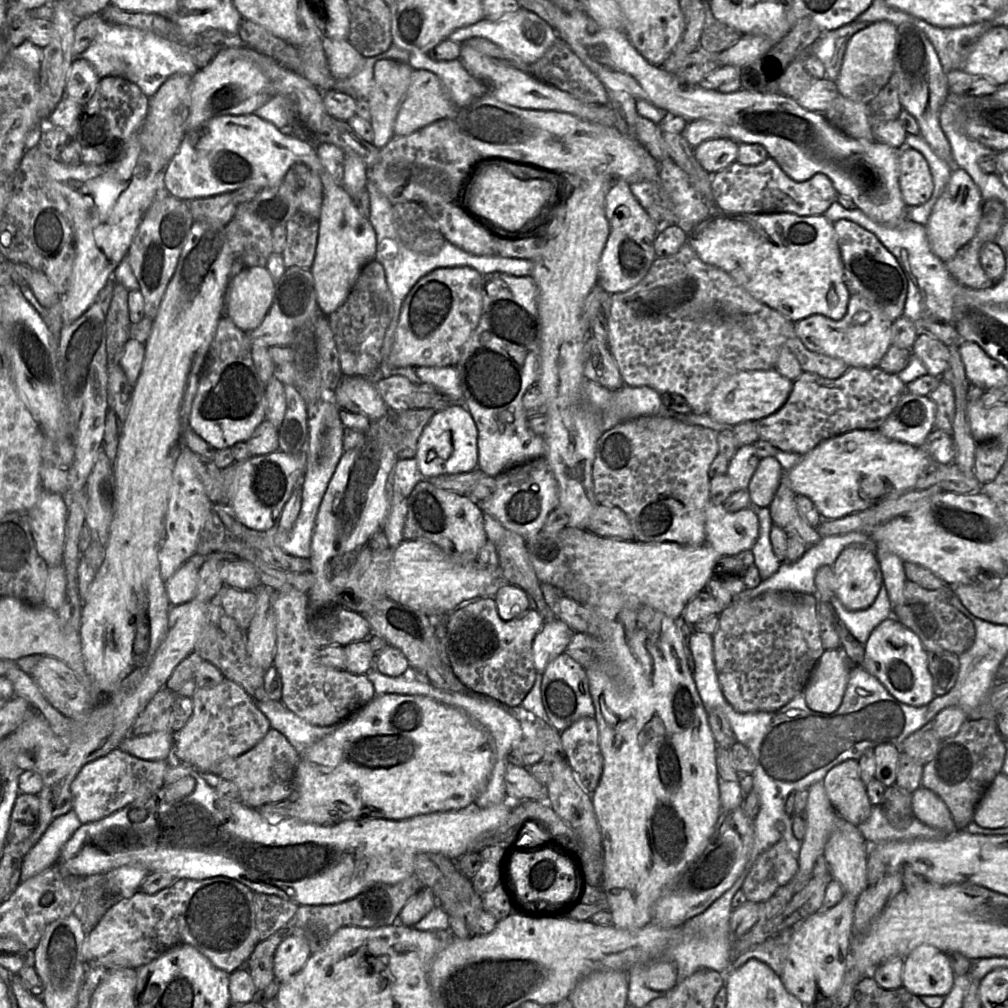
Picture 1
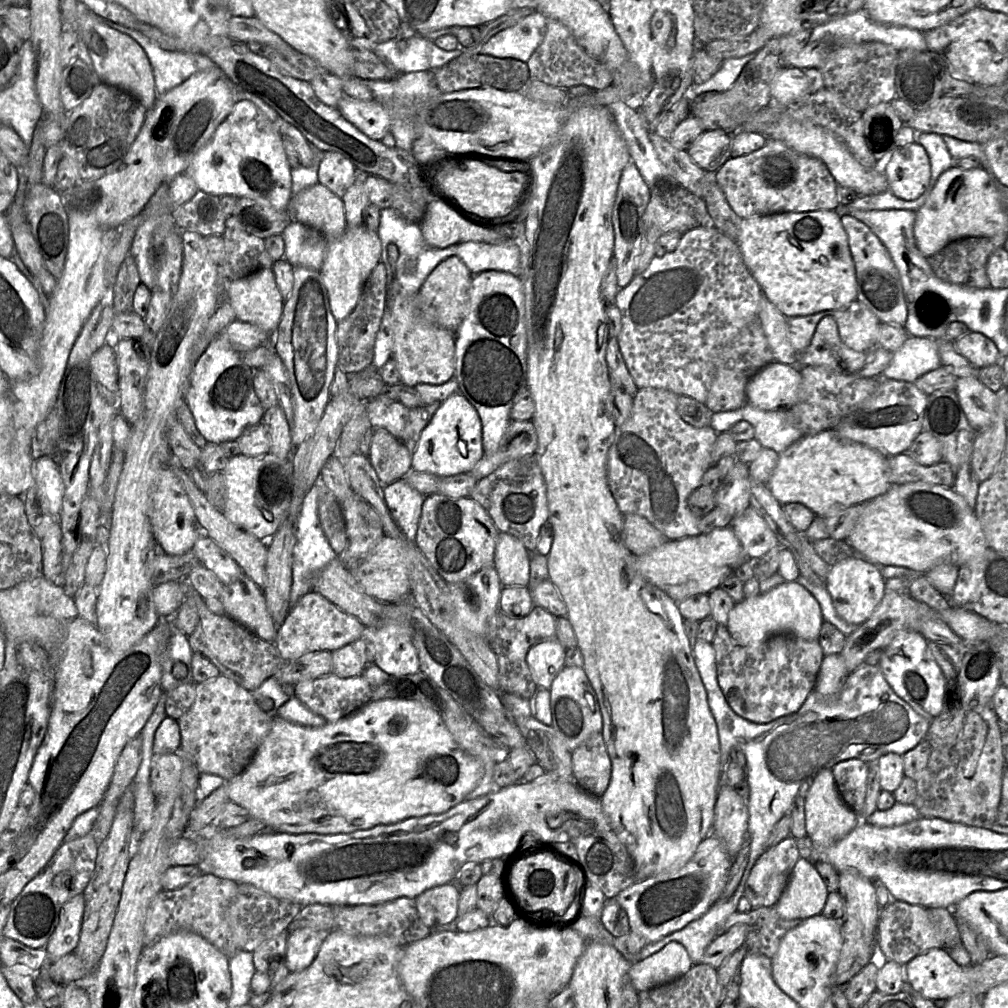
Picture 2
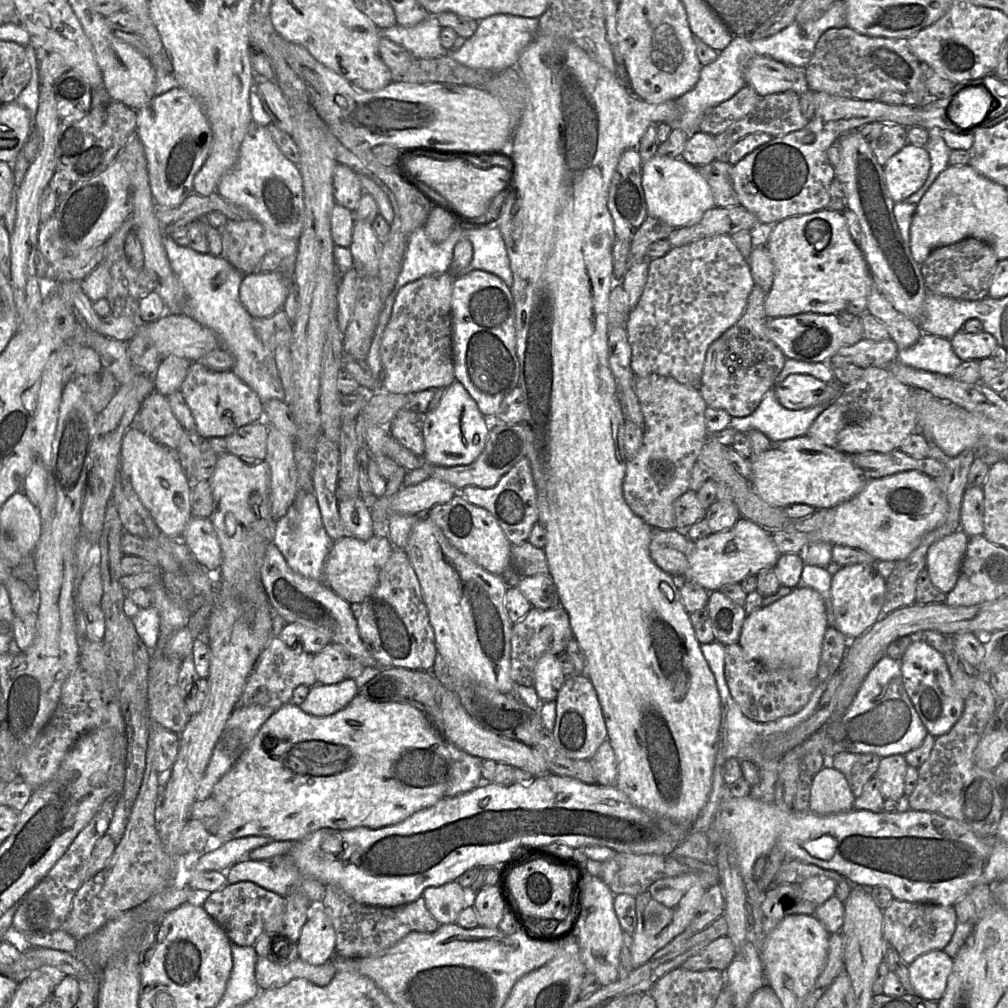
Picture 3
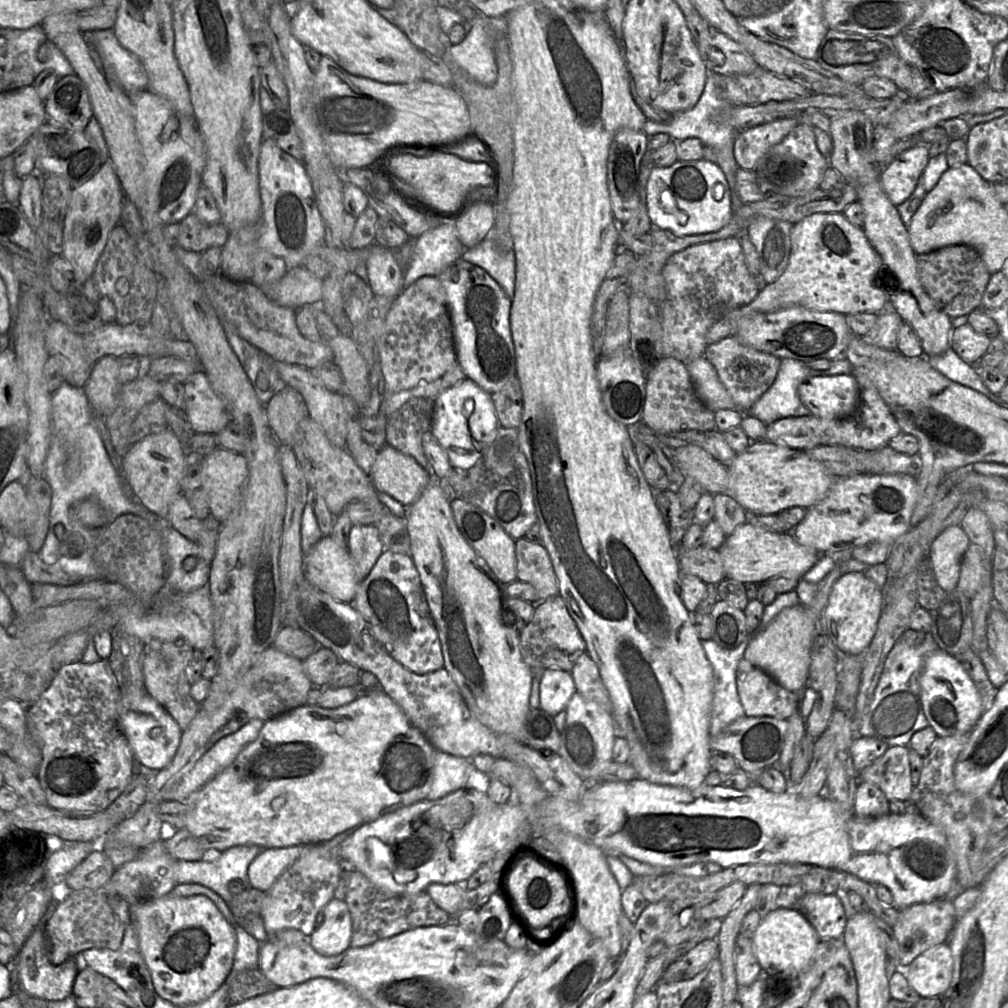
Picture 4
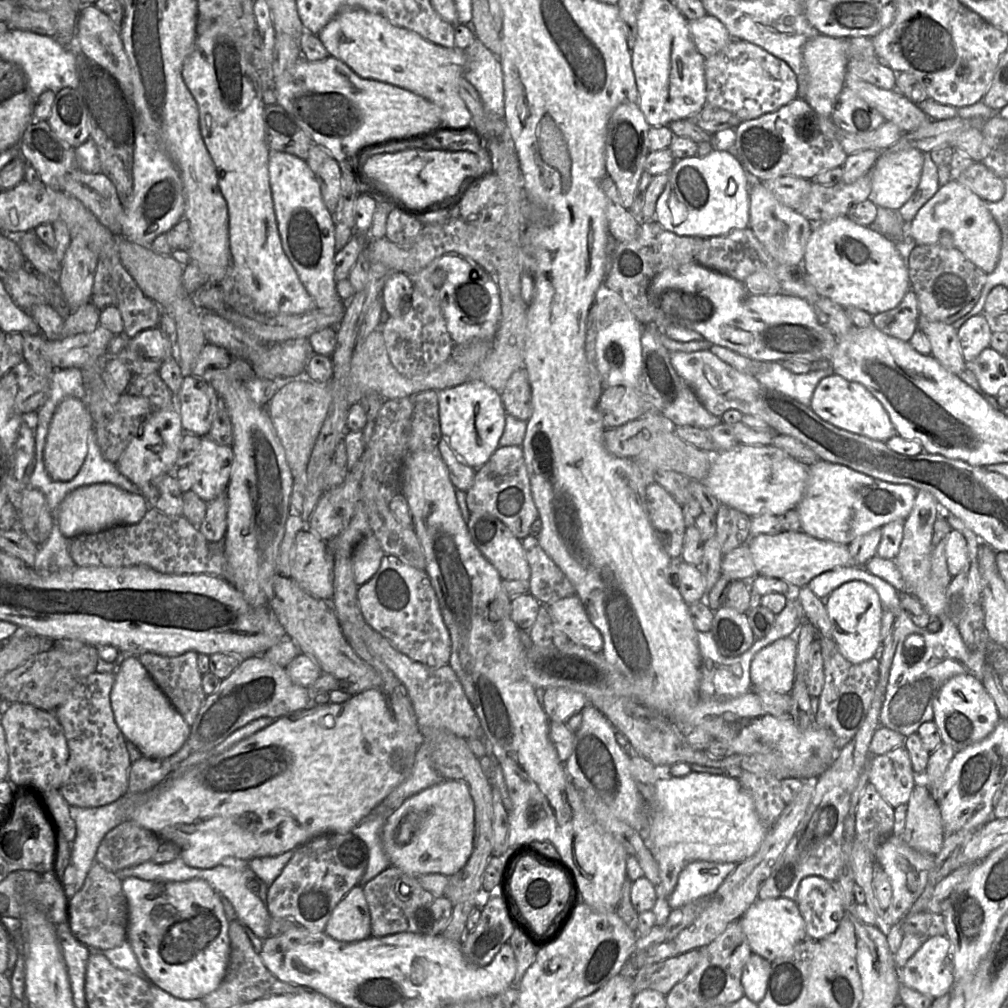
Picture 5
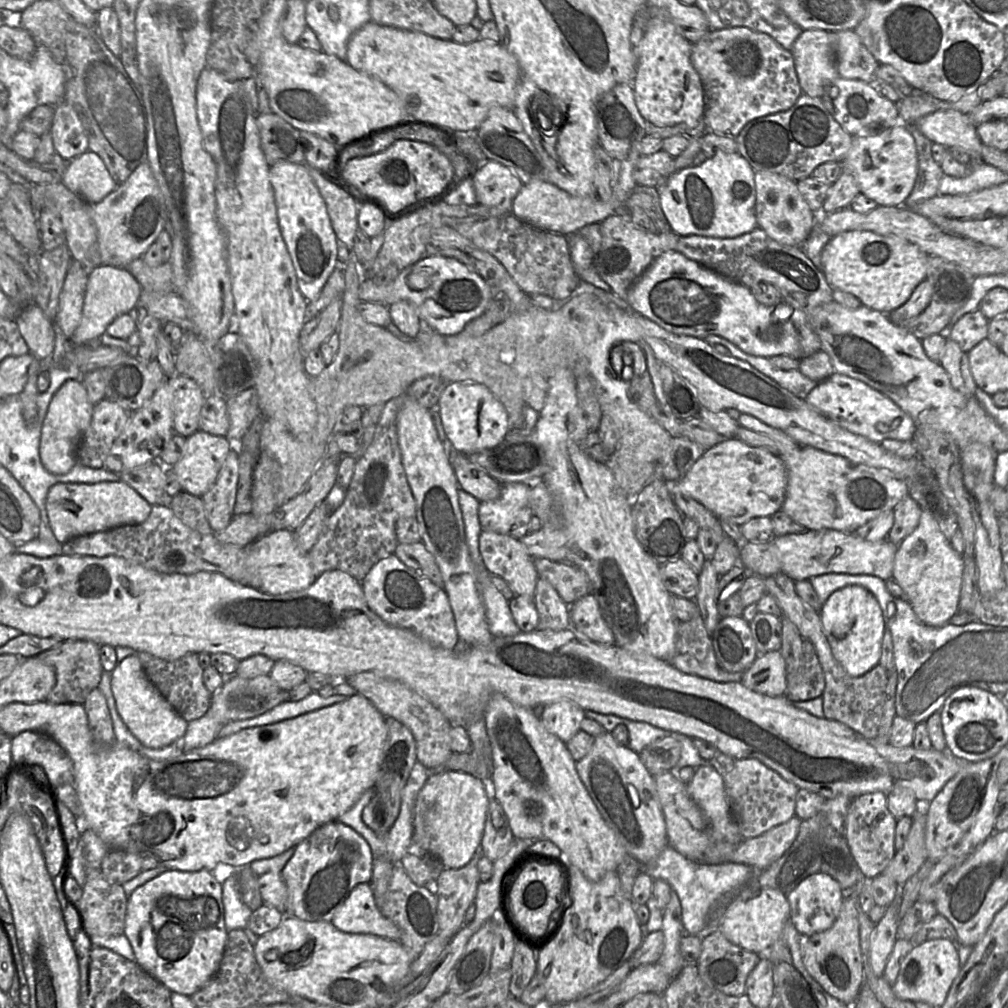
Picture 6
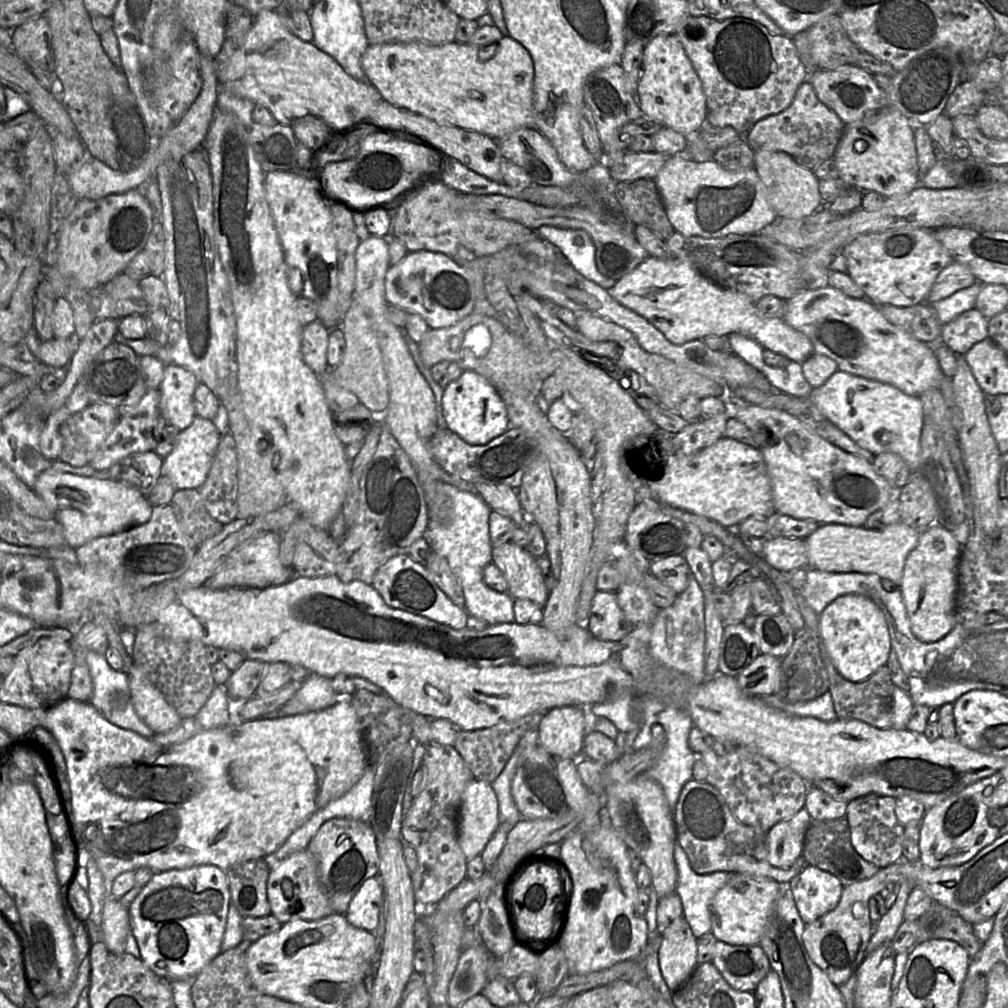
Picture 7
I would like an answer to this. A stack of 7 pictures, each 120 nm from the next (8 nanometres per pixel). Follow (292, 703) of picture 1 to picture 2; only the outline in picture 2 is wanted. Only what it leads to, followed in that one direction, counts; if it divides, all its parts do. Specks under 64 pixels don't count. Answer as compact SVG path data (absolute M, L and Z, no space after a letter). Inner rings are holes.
M330 673L298 682L295 694L308 709L335 722L369 703L373 687L362 676L343 678Z

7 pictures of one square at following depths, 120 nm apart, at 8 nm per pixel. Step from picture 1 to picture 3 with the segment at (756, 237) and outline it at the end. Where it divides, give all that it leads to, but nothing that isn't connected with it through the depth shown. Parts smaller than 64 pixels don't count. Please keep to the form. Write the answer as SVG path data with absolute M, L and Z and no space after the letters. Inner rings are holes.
M824 209L784 219L767 230L766 246L774 265L773 285L764 300L764 312L768 319L802 313L866 313L873 280L861 249L849 233L843 212Z

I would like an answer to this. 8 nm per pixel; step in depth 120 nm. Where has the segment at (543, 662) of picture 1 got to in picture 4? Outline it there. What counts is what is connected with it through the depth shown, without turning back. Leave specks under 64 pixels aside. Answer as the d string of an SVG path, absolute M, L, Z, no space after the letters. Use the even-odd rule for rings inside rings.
M557 668L543 669L540 675L540 708L552 716L564 711L577 691L572 675Z

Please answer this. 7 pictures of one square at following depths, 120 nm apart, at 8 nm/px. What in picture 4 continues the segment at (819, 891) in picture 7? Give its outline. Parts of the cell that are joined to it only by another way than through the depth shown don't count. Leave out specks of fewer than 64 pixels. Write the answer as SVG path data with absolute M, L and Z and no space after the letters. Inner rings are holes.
M835 893L806 894L802 900L801 913L812 925L820 940L841 939L848 918L841 900Z

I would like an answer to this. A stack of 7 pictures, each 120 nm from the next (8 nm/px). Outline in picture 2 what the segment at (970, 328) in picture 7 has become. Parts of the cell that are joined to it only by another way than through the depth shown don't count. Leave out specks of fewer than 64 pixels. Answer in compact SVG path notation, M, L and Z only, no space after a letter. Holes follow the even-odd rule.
M972 333L954 342L959 354L973 366L984 368L1002 362L1002 356L995 343L981 333Z

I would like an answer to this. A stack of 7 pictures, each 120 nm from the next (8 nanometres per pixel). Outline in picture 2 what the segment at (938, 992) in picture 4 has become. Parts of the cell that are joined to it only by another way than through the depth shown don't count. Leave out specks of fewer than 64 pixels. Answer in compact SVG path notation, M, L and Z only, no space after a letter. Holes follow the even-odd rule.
M932 948L905 965L905 981L930 1000L949 999L964 991L964 971L945 948Z

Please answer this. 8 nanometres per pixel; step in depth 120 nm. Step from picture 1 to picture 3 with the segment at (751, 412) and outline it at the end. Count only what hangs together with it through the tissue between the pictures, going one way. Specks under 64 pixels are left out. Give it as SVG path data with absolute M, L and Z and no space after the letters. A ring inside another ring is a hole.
M791 374L774 389L779 403L790 410L810 408L834 397L834 386L808 374Z

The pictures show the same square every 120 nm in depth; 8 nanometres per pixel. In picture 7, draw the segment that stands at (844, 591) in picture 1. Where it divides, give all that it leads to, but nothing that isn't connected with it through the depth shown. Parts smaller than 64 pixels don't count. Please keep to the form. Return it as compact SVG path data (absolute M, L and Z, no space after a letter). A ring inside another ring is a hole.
M860 594L839 596L826 606L819 615L819 637L836 670L851 682L862 682L886 666L892 648L882 610Z

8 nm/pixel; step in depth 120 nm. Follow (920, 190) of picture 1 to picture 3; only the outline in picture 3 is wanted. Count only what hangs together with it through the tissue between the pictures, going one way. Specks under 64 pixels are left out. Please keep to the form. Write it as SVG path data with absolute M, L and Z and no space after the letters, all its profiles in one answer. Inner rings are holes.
M906 144L883 166L886 187L895 203L905 201L925 183L930 172L926 146Z

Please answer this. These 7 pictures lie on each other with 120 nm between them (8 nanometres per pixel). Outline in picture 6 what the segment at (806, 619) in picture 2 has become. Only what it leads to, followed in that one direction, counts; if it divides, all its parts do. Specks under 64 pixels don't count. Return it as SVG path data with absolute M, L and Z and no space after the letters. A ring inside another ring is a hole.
M781 651L757 657L742 677L744 686L768 696L783 696L787 687L787 666Z

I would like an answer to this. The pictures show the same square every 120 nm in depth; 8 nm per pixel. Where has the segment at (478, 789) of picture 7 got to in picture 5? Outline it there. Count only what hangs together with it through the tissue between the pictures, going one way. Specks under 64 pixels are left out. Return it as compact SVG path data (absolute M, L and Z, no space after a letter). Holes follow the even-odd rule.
M443 779L408 798L385 821L384 850L391 866L418 877L438 873L447 877L469 860L475 836L475 806L469 786L462 780Z

